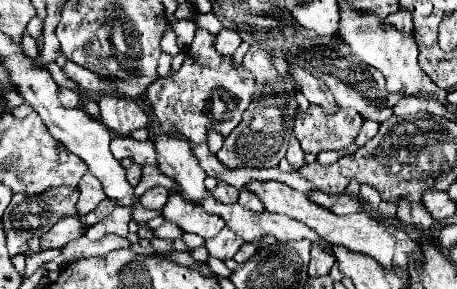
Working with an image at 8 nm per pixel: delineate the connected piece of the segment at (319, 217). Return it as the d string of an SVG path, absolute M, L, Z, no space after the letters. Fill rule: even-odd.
M250 181L250 183L244 185L244 189L254 193L264 203L268 213L288 215L288 217L312 227L318 235L326 237L326 241L330 241L334 245L344 245L346 249L352 249L352 251L368 255L368 257L374 257L374 261L378 261L386 269L396 269L398 267L404 273L408 273L408 261L418 261L422 257L420 245L414 239L410 239L404 229L384 225L382 221L372 219L368 213L354 213L354 215L336 217L328 209L322 209L320 205L314 205L304 193L284 185L280 181Z

